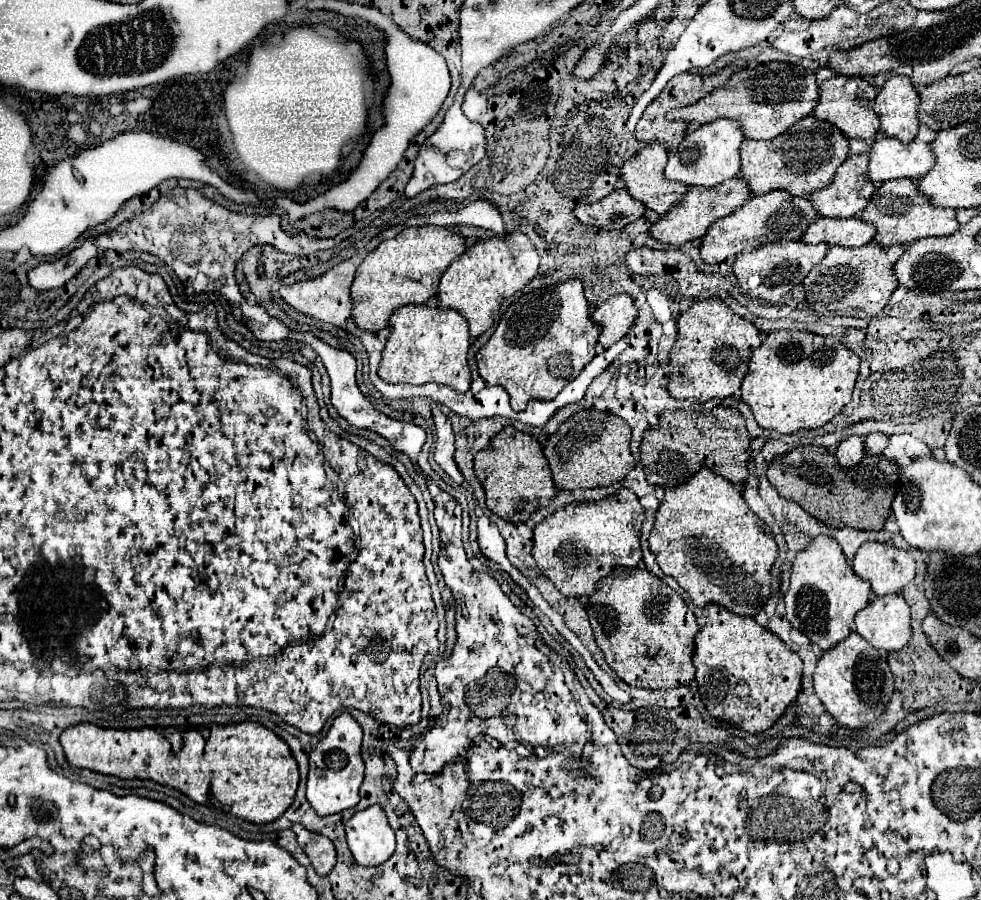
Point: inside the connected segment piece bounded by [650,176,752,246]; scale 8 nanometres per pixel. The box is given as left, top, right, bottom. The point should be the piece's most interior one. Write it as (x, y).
(701, 207)

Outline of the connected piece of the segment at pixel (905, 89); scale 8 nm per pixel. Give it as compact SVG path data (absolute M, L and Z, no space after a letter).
M890 76L874 102L886 136L896 136L902 142L910 142L918 134L918 106L920 94L908 76Z

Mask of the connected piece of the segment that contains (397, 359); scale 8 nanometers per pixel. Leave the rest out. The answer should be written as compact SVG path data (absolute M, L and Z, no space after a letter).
M406 304L398 308L388 322L390 338L382 352L382 364L378 374L382 380L398 384L446 384L458 392L470 388L470 366L468 366L468 348L470 332L464 316L452 308L438 308L426 304Z

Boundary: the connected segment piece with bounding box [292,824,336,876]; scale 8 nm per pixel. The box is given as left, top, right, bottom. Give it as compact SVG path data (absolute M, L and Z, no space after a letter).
M294 824L292 830L296 832L298 844L306 852L306 856L310 858L314 870L320 876L326 876L328 872L332 872L332 868L336 866L336 850L334 850L334 844L326 836L314 834L314 832L306 830L300 824Z

